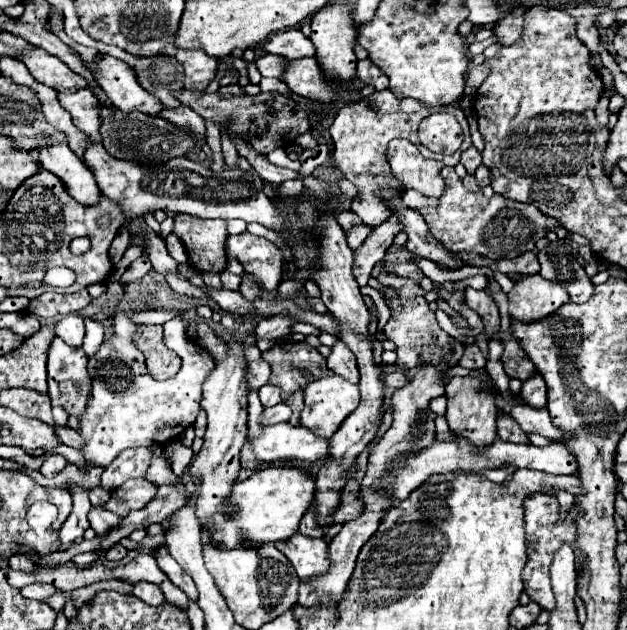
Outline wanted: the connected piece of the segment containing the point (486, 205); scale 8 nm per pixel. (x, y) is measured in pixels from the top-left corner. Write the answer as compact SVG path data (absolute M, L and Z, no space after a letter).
M443 167L441 177L445 179L445 193L441 199L431 199L410 189L404 192L402 200L406 207L415 209L423 215L431 235L435 235L435 239L451 253L471 251L495 261L505 257L513 259L519 253L533 251L535 243L547 233L547 227L557 225L555 219L543 215L531 203L519 203L499 193L487 199L481 191L477 193L467 191L453 167Z

